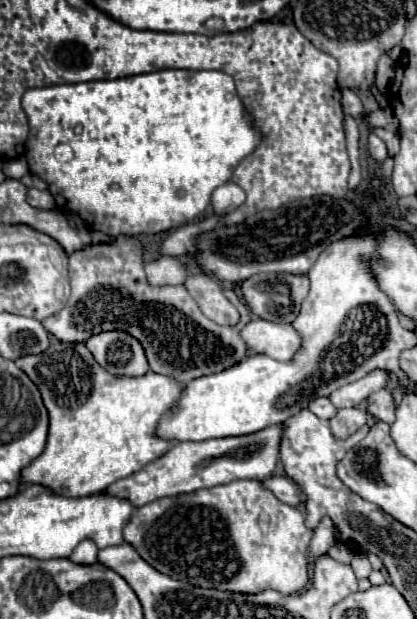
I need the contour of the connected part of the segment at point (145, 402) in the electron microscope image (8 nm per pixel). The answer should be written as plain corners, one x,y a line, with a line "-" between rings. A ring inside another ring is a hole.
56,339
40,355
18,357
16,365
38,385
50,413
46,449
22,469
24,483
48,485
54,493
66,497
102,493
114,481
140,471
170,449
172,443
156,431
160,417
184,393
180,381
152,371
140,377
116,377
88,353
84,343
62,343
-
78,381
92,381
92,391
80,405

